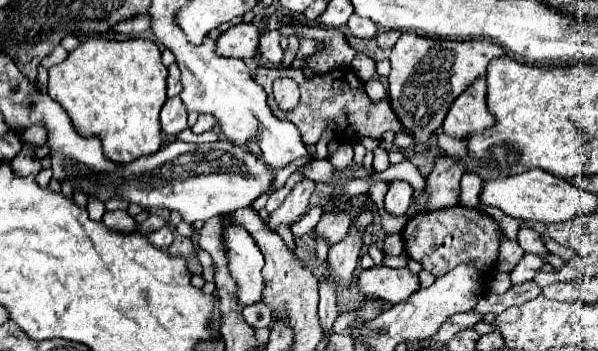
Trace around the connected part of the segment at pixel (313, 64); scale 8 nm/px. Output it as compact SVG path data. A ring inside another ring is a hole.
M294 21L292 27L306 37L314 37L322 43L326 43L326 49L316 55L304 57L306 64L302 70L313 70L316 73L328 73L336 67L350 65L356 51L346 43L344 35L338 29L324 29L318 25L304 25L302 21Z

